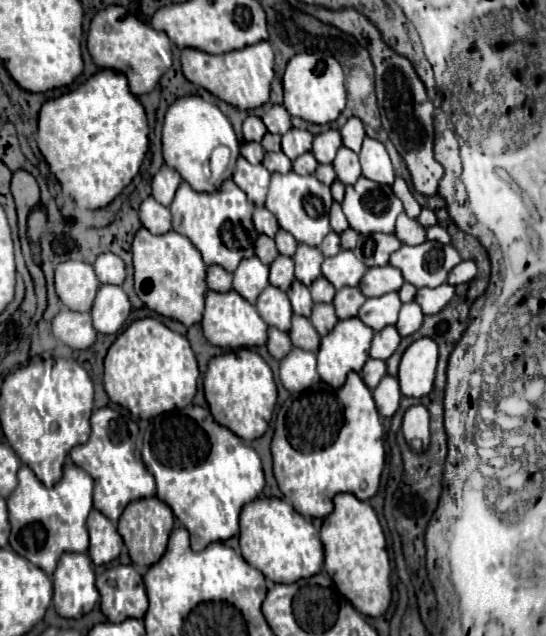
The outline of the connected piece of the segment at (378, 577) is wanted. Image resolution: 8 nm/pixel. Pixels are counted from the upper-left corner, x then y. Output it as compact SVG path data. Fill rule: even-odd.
M338 494L334 510L320 530L324 542L324 568L336 588L364 616L382 616L392 602L390 560L386 552L386 536L370 502L358 500L354 494Z

